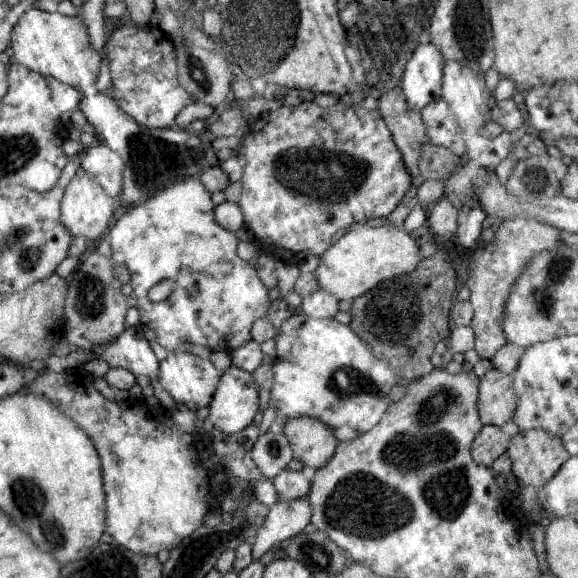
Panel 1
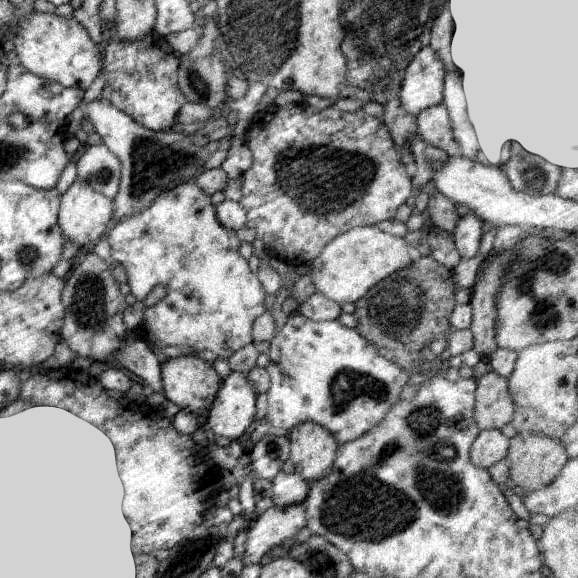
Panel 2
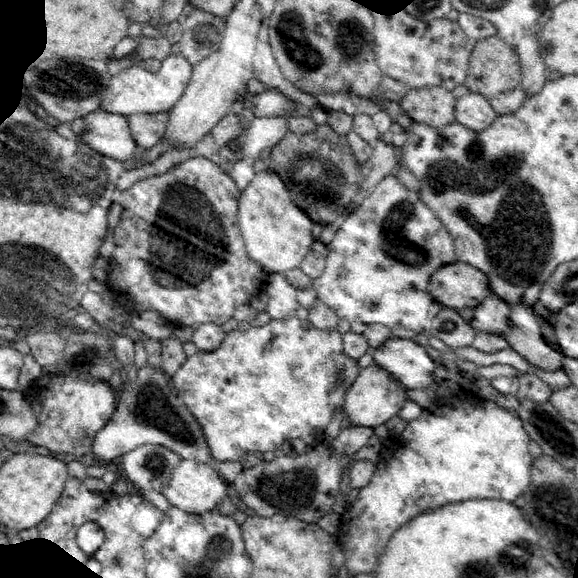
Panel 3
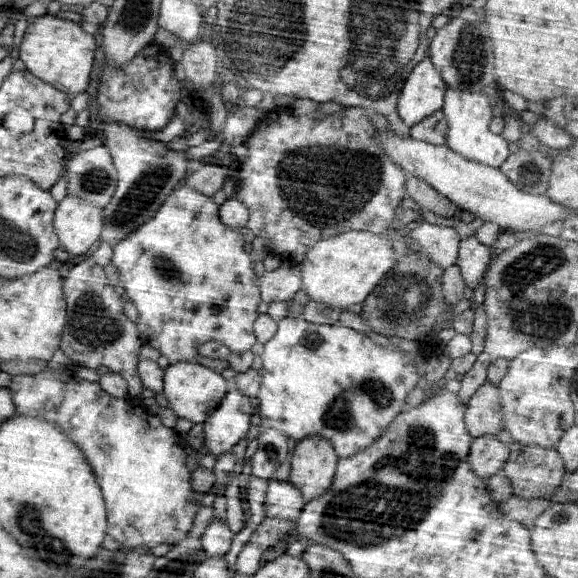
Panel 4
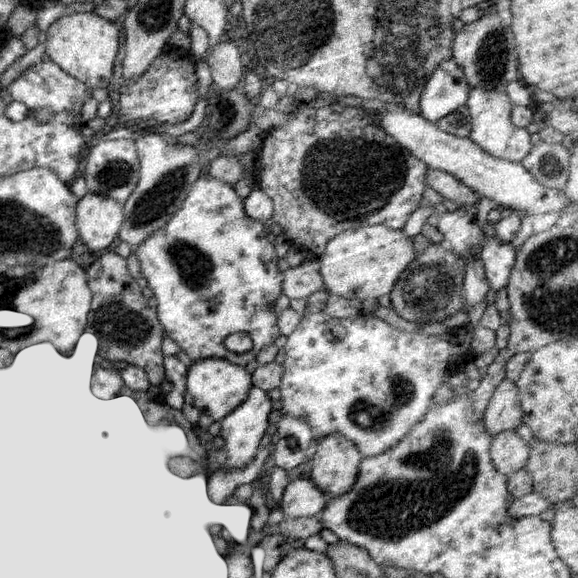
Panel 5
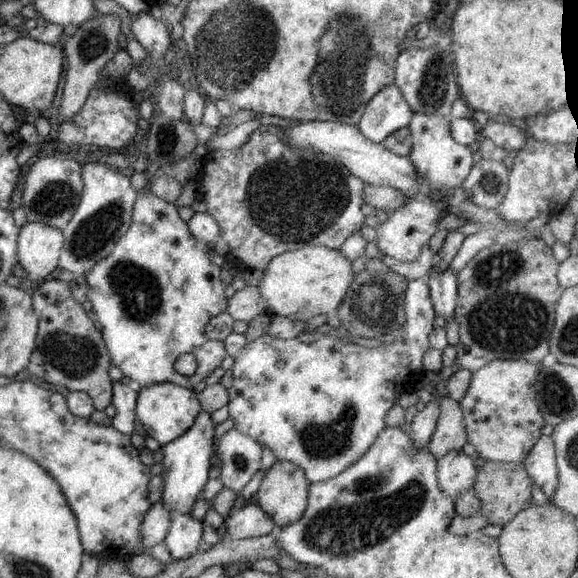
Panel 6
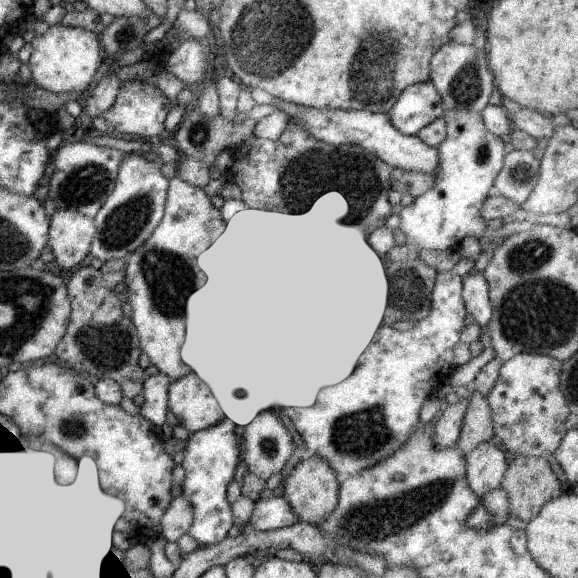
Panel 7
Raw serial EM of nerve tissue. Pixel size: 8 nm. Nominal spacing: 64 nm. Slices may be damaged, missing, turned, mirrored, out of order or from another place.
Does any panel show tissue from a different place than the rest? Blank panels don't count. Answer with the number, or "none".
none

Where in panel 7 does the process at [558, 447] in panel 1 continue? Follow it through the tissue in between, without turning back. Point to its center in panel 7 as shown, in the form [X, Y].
[529, 484]

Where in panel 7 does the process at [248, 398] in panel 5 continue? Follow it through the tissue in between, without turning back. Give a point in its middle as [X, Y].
[211, 456]

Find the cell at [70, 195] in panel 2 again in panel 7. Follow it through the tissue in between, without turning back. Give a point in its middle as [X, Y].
[70, 234]

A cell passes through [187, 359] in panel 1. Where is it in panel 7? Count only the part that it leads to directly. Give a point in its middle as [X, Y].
[199, 400]

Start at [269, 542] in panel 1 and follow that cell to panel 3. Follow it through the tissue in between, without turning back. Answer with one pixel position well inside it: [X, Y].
[524, 336]

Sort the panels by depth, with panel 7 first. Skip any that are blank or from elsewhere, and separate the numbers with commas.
7, 6, 5, 4, 3, 2, 1

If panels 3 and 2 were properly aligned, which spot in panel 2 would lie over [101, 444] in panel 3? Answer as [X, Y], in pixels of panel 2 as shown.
[112, 121]

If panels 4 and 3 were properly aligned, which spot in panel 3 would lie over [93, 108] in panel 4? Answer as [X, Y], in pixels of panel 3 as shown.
[86, 462]

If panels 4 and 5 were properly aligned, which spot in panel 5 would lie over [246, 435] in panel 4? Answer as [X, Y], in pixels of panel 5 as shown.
[269, 427]

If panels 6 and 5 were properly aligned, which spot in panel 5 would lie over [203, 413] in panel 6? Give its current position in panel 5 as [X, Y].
[256, 392]

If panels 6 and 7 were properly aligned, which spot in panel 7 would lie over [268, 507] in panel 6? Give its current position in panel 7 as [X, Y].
[297, 495]

